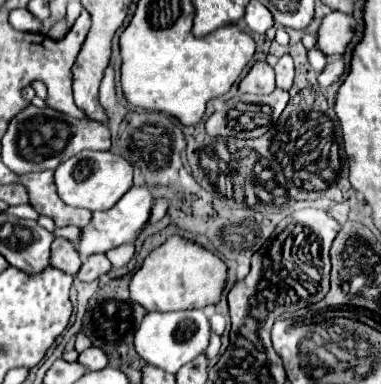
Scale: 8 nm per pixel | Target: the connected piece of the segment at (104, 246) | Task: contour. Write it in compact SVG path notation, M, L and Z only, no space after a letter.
M132 186L132 192L128 192L128 196L124 196L124 200L120 200L120 204L116 204L116 208L110 208L108 212L94 212L92 222L82 228L82 240L76 244L78 252L82 258L92 256L92 254L102 254L108 252L112 248L118 248L122 244L134 242L140 234L140 230L148 224L150 220L150 210L152 210L154 198L148 186Z

